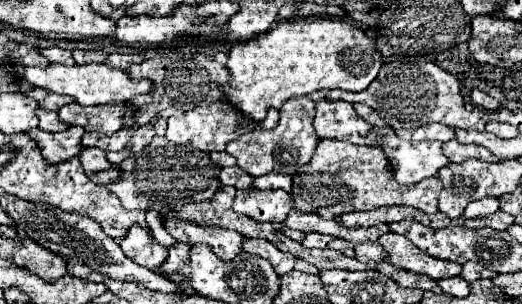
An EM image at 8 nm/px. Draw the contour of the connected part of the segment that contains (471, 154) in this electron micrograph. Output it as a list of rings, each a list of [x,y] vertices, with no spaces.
[[[456,139],[444,143],[444,155],[446,155],[452,163],[462,163],[462,161],[466,161],[466,159],[482,159],[482,161],[490,161],[490,163],[494,163],[494,161],[504,161],[504,159],[492,155],[490,151],[486,151],[486,149],[480,147],[480,145],[462,145],[462,143],[458,143]]]

